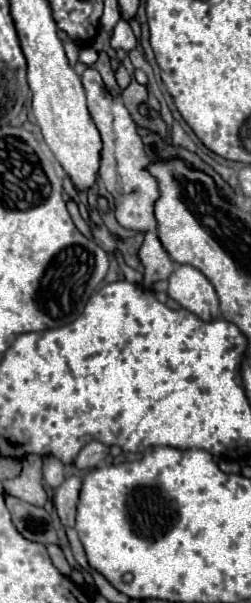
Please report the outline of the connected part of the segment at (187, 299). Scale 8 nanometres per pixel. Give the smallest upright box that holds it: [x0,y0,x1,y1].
[168,265,220,321]

